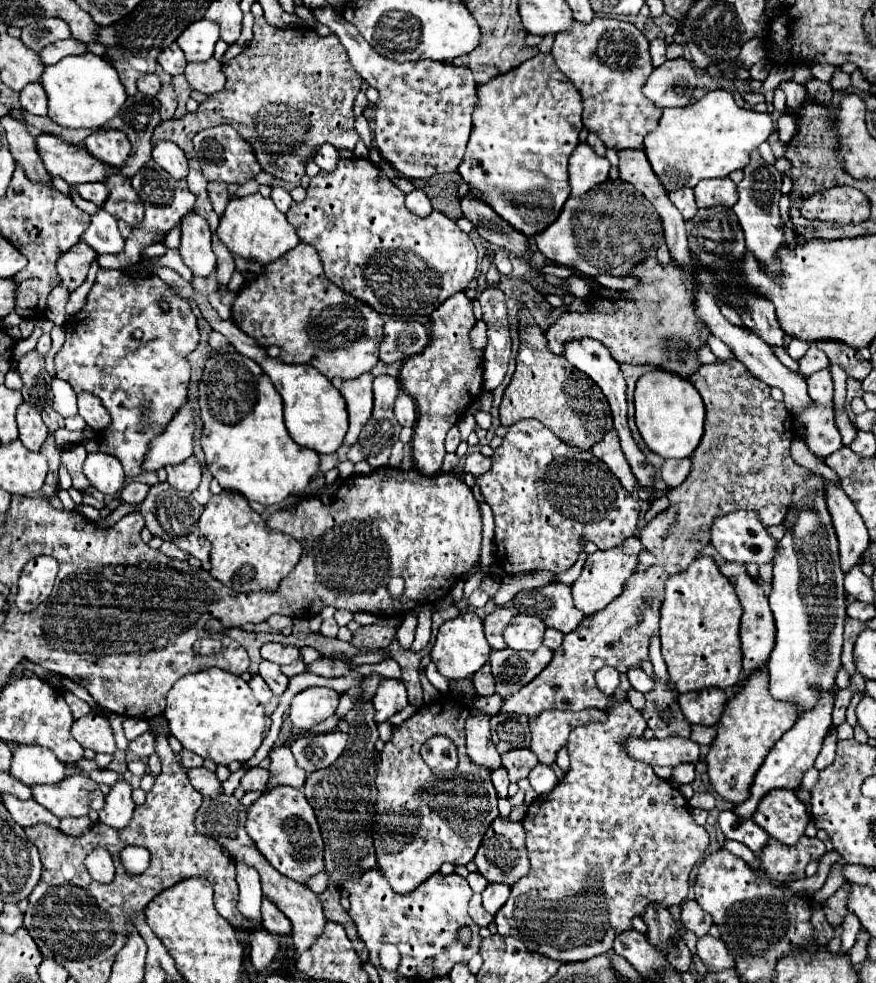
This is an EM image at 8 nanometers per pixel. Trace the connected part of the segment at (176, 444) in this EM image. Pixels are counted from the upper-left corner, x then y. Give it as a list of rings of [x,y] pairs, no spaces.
[[[187,401],[185,407],[171,419],[169,427],[153,443],[149,443],[149,455],[145,455],[143,471],[157,471],[161,467],[177,465],[193,454],[193,405],[197,401]]]

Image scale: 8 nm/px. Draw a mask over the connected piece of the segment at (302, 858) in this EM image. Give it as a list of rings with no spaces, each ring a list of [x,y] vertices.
[[[275,787],[265,791],[247,809],[247,835],[255,841],[263,857],[285,877],[303,883],[307,877],[323,871],[323,839],[311,805],[301,789]]]

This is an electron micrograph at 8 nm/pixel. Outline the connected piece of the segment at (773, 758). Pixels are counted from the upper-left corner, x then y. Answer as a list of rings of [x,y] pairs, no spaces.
[[[829,695],[829,699],[821,699],[821,703],[817,703],[817,707],[813,707],[813,711],[805,711],[805,715],[799,715],[795,725],[781,737],[781,741],[777,741],[777,745],[773,747],[773,751],[769,753],[763,767],[757,771],[757,775],[753,779],[753,785],[749,789],[751,797],[747,801],[743,801],[741,805],[733,805],[733,813],[737,817],[749,819],[755,813],[757,803],[773,789],[795,789],[795,787],[799,787],[805,771],[813,767],[815,757],[821,751],[821,741],[831,727],[833,703],[835,703],[835,695]]]

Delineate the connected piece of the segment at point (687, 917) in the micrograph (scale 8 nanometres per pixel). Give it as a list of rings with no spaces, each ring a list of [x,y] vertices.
[[[689,899],[689,901],[683,901],[683,905],[681,905],[681,923],[685,929],[693,931],[697,937],[703,937],[703,935],[707,935],[709,927],[713,925],[713,919],[693,899]]]

